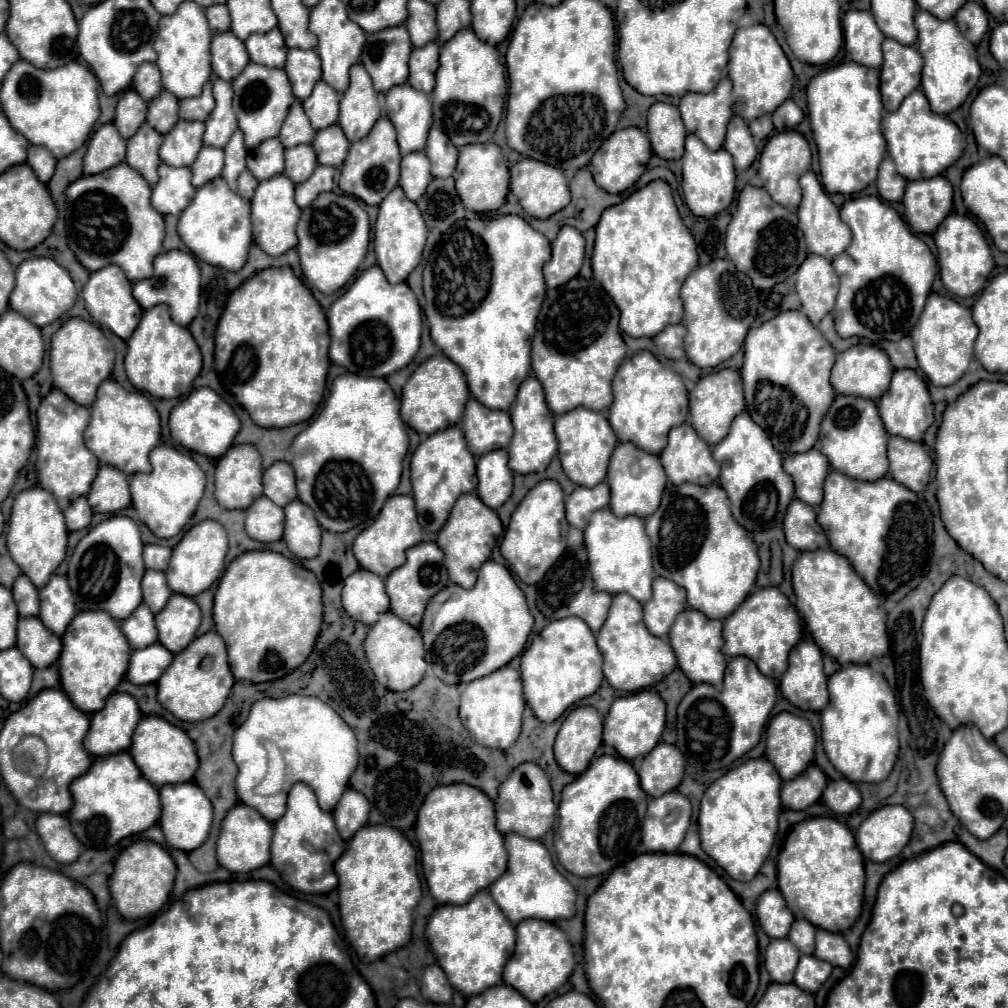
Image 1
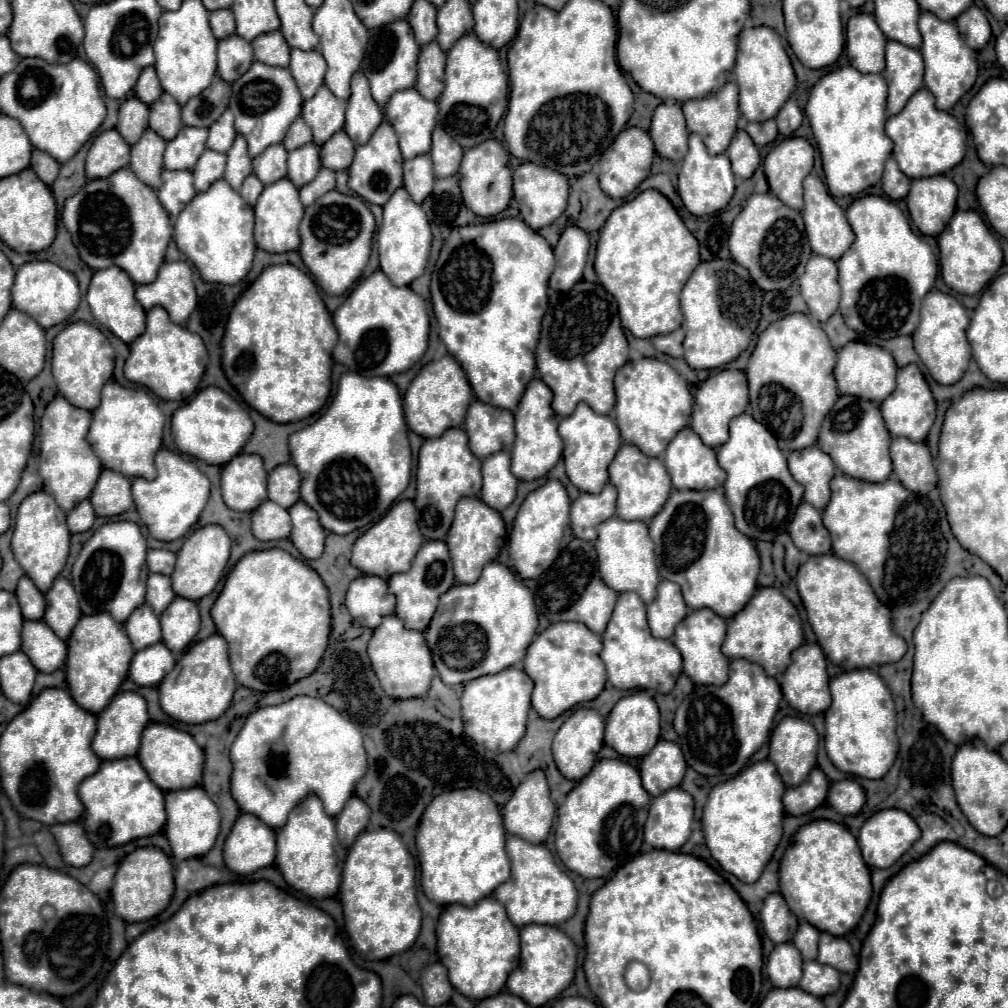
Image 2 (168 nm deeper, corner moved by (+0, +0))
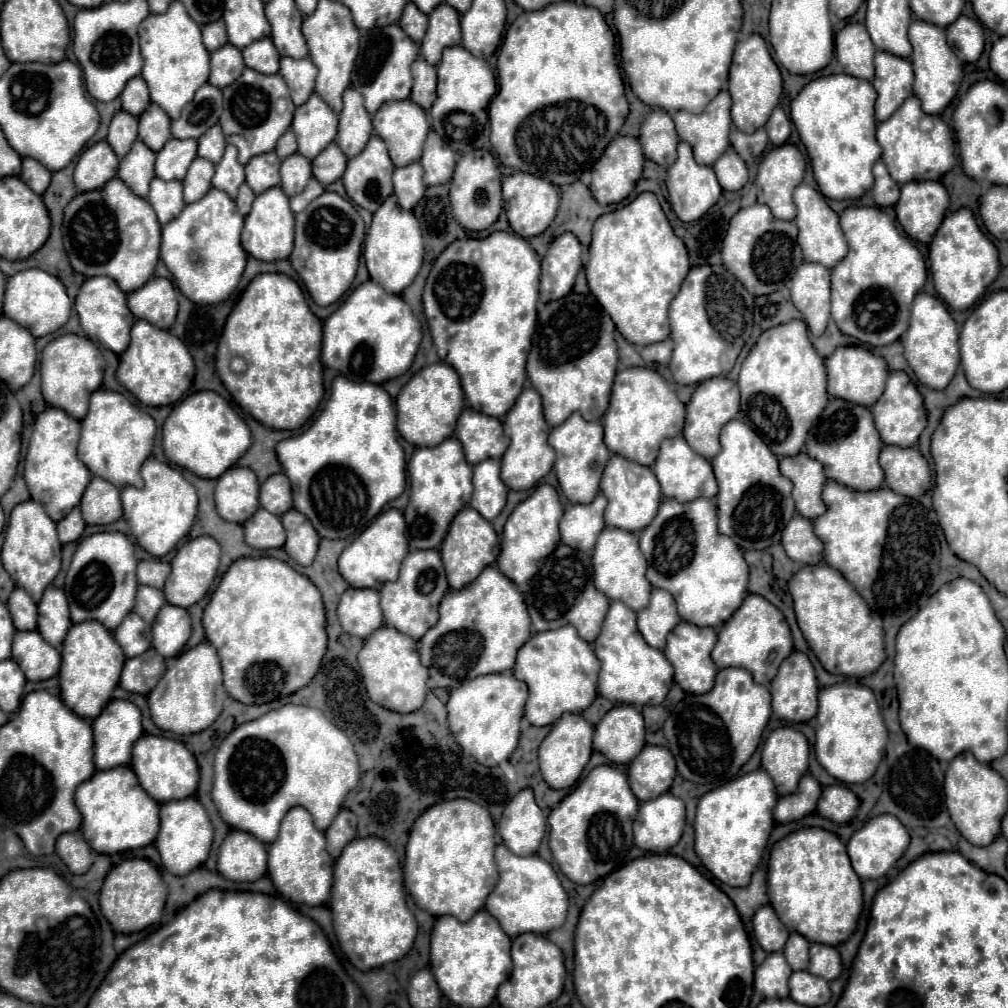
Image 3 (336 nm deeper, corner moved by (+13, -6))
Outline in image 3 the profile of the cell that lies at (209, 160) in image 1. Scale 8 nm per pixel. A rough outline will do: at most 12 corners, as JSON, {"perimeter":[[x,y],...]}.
{"perimeter":[[195,158],[183,180],[185,202],[197,202],[211,188],[215,166]]}

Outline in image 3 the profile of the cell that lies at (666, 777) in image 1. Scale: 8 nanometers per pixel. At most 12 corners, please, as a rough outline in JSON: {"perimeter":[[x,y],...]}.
{"perimeter":[[647,744],[629,766],[645,802],[667,792],[675,774],[669,748]]}

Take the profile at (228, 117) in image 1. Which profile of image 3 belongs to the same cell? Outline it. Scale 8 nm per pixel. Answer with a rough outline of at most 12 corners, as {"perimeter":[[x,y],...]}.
{"perimeter":[[221,126],[199,138],[199,156],[219,164],[225,150]]}

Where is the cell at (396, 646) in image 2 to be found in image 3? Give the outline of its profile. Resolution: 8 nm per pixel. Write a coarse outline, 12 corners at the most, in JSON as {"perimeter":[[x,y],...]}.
{"perimeter":[[381,626],[359,652],[367,694],[401,714],[427,696],[417,642]]}

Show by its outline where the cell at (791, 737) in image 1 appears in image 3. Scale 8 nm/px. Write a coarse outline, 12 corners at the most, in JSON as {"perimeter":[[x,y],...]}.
{"perimeter":[[793,728],[773,730],[761,768],[779,796],[807,772],[809,742]]}

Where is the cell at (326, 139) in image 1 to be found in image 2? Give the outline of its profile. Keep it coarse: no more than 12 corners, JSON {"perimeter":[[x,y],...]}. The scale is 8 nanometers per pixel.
{"perimeter":[[344,130],[320,146],[324,168],[346,170],[354,144]]}

